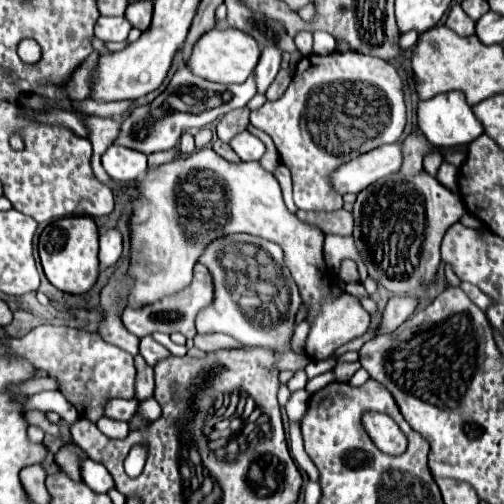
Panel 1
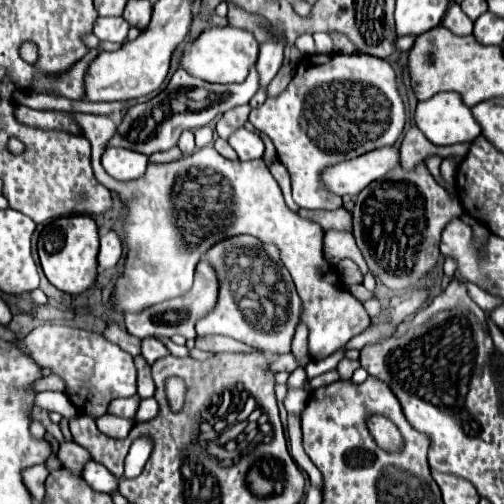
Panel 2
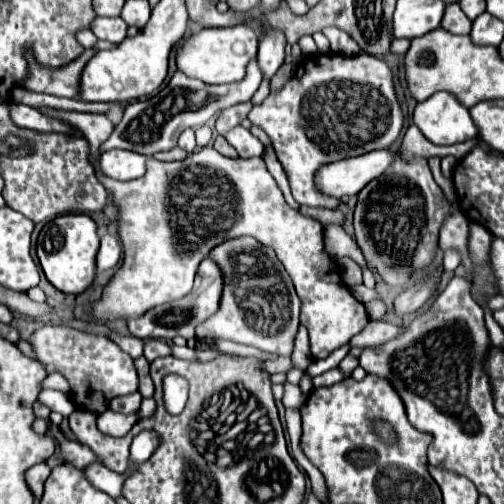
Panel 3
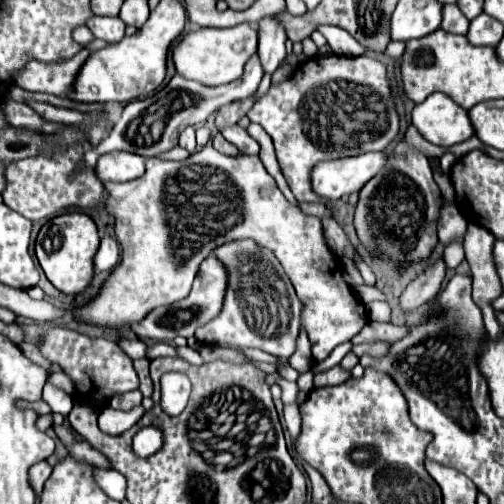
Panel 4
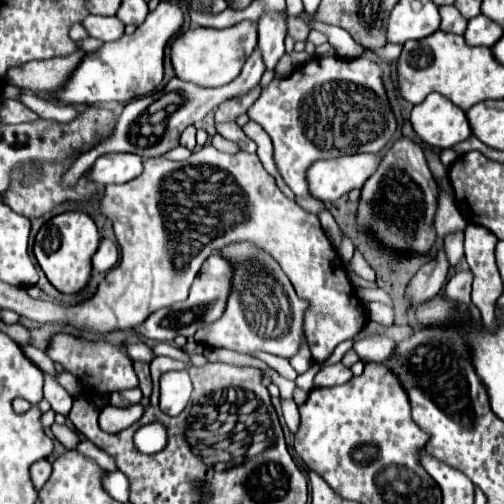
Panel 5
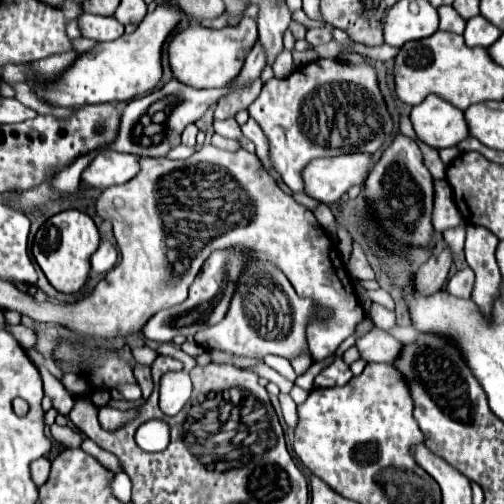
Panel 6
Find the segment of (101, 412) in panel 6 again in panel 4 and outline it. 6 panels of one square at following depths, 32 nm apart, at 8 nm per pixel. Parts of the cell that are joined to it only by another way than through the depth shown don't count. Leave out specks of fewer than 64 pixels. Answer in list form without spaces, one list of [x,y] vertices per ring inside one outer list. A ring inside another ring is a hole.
[[[106,406],[104,410],[100,410],[98,426],[106,434],[122,434],[128,428],[132,428],[132,424],[136,424],[142,418],[142,414],[144,414],[144,408],[142,406],[136,406],[136,408],[128,410],[128,412]]]

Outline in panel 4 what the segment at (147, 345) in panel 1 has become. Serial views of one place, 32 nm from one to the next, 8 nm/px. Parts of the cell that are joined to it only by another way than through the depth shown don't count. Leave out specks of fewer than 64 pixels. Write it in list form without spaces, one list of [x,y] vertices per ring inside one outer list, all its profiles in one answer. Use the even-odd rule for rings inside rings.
[[[156,342],[152,346],[148,346],[148,358],[158,358],[158,356],[172,356],[176,358],[178,352],[176,352],[176,346],[168,344],[168,342]]]

